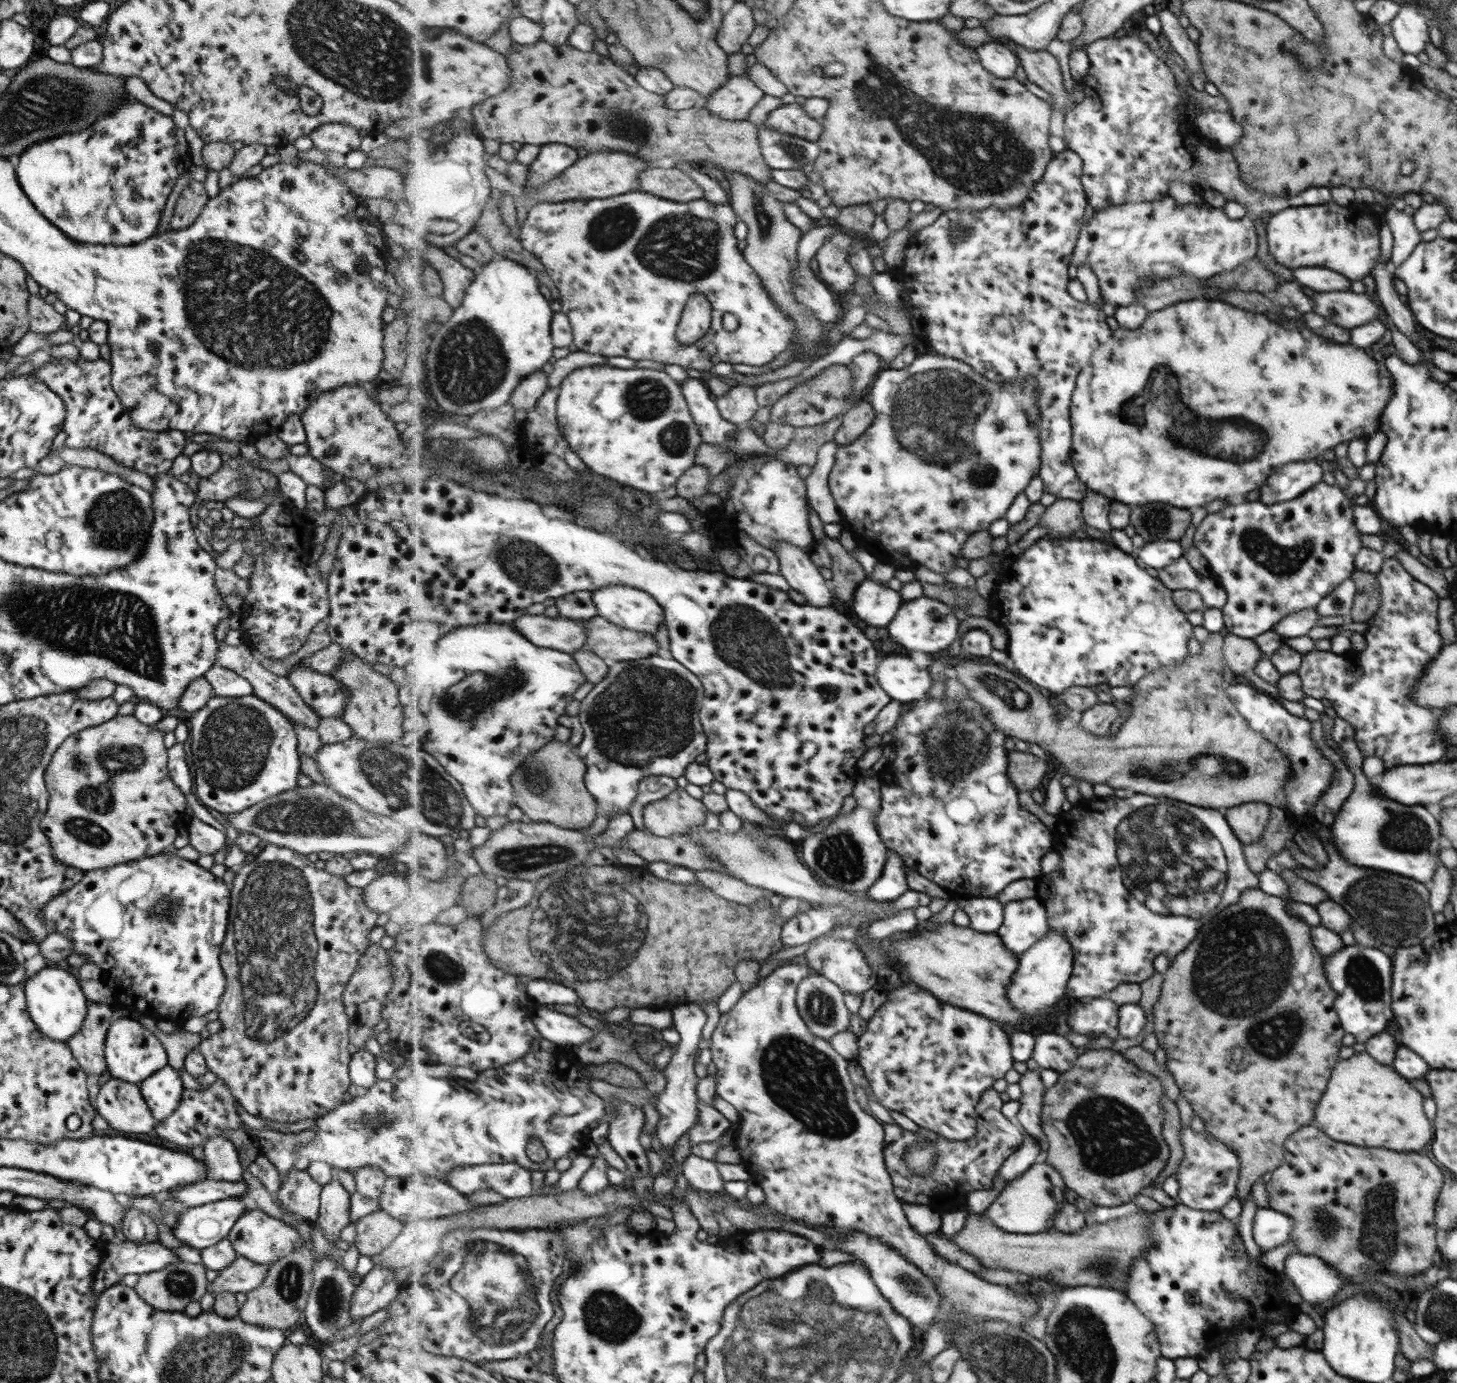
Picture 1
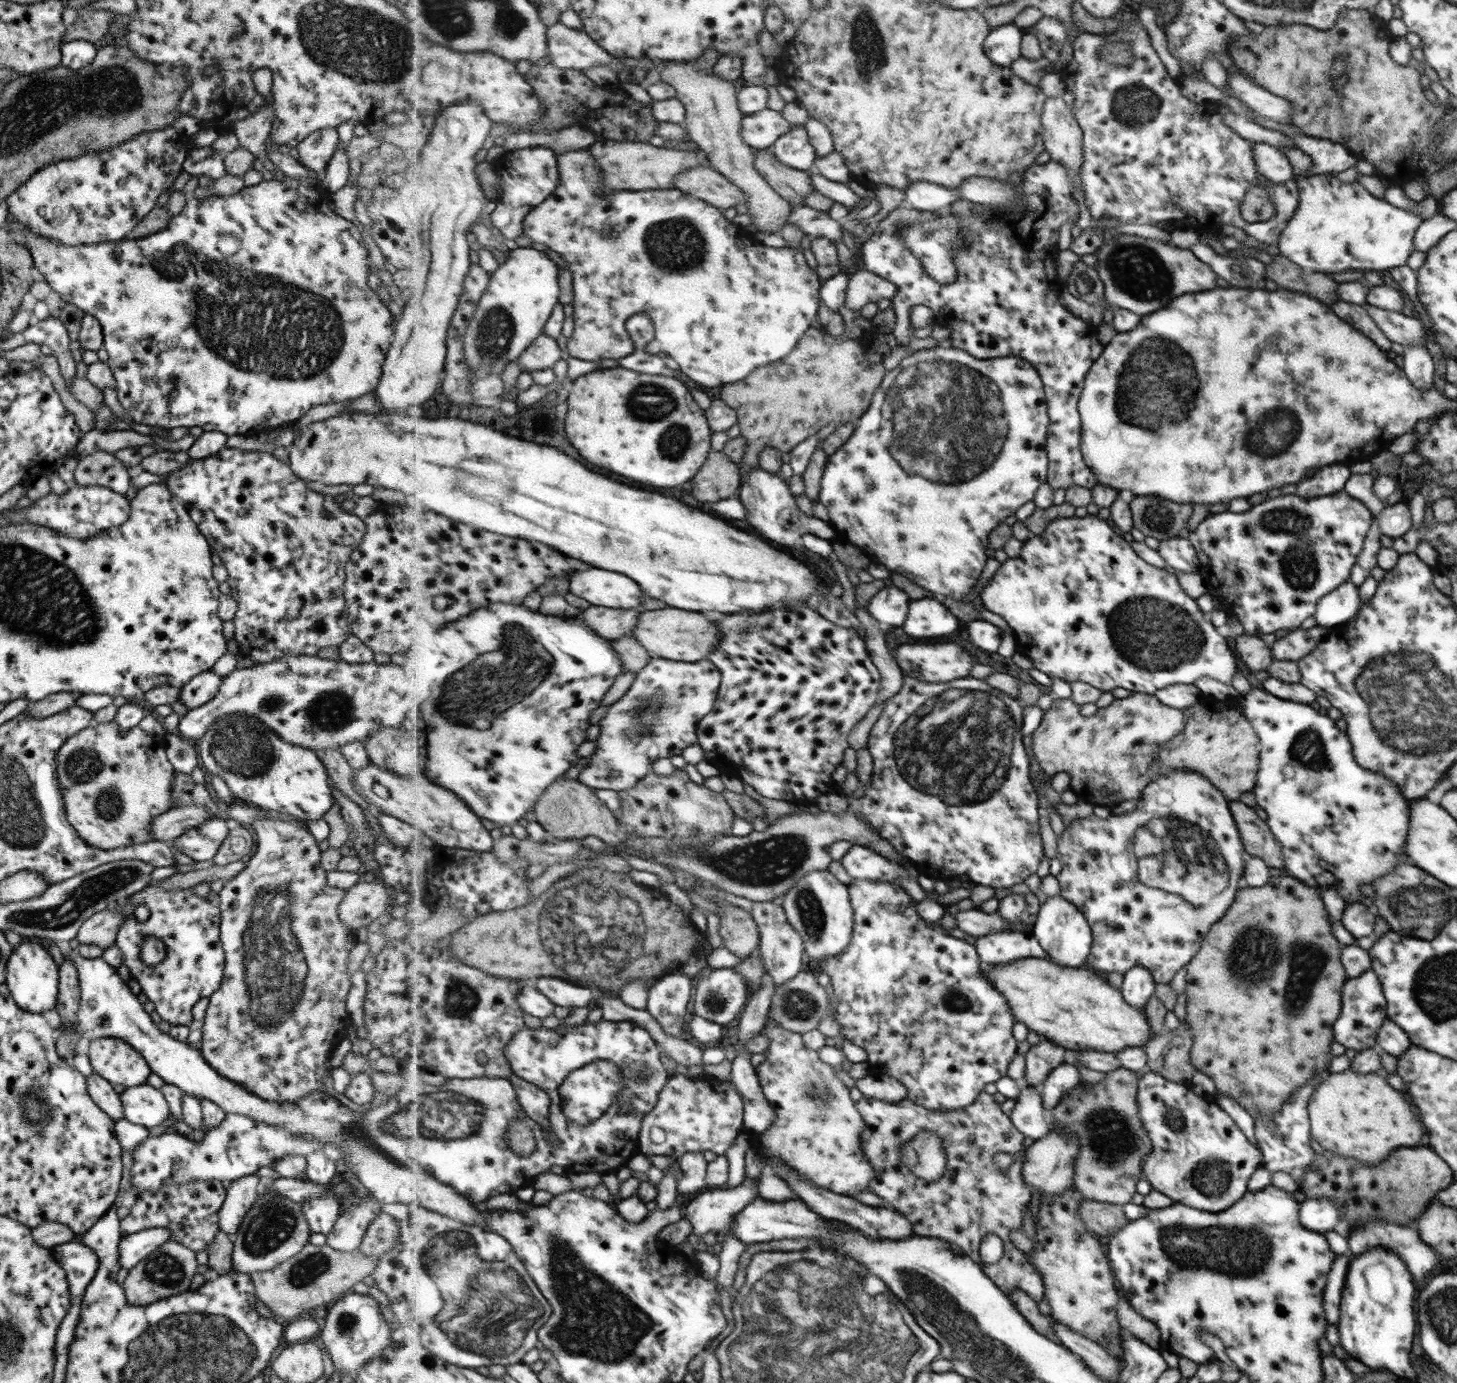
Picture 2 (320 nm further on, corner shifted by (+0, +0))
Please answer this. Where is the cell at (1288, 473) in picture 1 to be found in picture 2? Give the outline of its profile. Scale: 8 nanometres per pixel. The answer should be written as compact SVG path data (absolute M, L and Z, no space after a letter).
M1335 463L1327 467L1321 467L1311 477L1301 480L1301 483L1297 485L1295 495L1311 499L1333 494L1342 490L1349 475L1350 470L1347 463Z

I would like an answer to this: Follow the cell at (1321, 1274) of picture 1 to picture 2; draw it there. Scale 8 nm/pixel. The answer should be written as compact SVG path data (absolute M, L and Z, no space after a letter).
M1340 1254L1334 1258L1331 1268L1327 1273L1327 1280L1323 1287L1323 1310L1328 1324L1336 1325L1339 1318L1340 1292L1344 1285L1348 1260Z

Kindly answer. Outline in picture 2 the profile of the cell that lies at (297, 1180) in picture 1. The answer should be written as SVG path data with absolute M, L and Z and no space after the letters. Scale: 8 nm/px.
M327 1195L312 1196L310 1200L301 1202L301 1212L307 1221L309 1231L327 1235L335 1224L339 1214L339 1202Z

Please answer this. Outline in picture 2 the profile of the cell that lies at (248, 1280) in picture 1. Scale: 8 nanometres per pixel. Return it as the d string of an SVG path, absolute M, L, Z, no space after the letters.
M273 1191L256 1194L256 1199L250 1204L250 1209L244 1214L244 1219L232 1238L232 1268L248 1275L255 1271L266 1271L305 1247L310 1231L302 1215L301 1205Z

